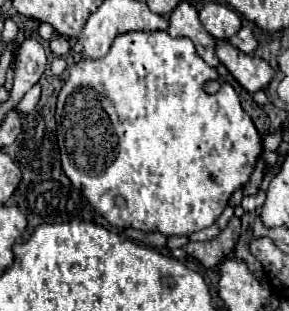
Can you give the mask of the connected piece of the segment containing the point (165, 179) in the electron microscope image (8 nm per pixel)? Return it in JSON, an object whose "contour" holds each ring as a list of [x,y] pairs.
{"contour":[[[135,31],[135,33],[123,33],[117,35],[109,53],[103,59],[85,59],[75,63],[69,69],[69,79],[65,81],[59,99],[57,99],[57,145],[61,151],[61,163],[63,163],[63,171],[67,173],[67,177],[71,179],[71,183],[81,189],[83,197],[87,199],[87,203],[101,213],[111,225],[115,227],[133,227],[139,231],[159,231],[165,237],[173,237],[173,235],[185,235],[189,237],[195,231],[201,231],[205,227],[211,227],[217,217],[223,213],[223,209],[227,207],[229,197],[233,195],[233,191],[241,189],[253,169],[255,163],[259,159],[259,155],[263,153],[263,139],[259,135],[259,131],[255,129],[251,117],[243,111],[239,97],[235,93],[235,89],[225,83],[221,85],[221,89],[215,95],[205,93],[203,85],[207,81],[217,79],[217,71],[213,67],[209,67],[201,55],[195,51],[195,45],[189,37],[171,37],[167,31]]]}

